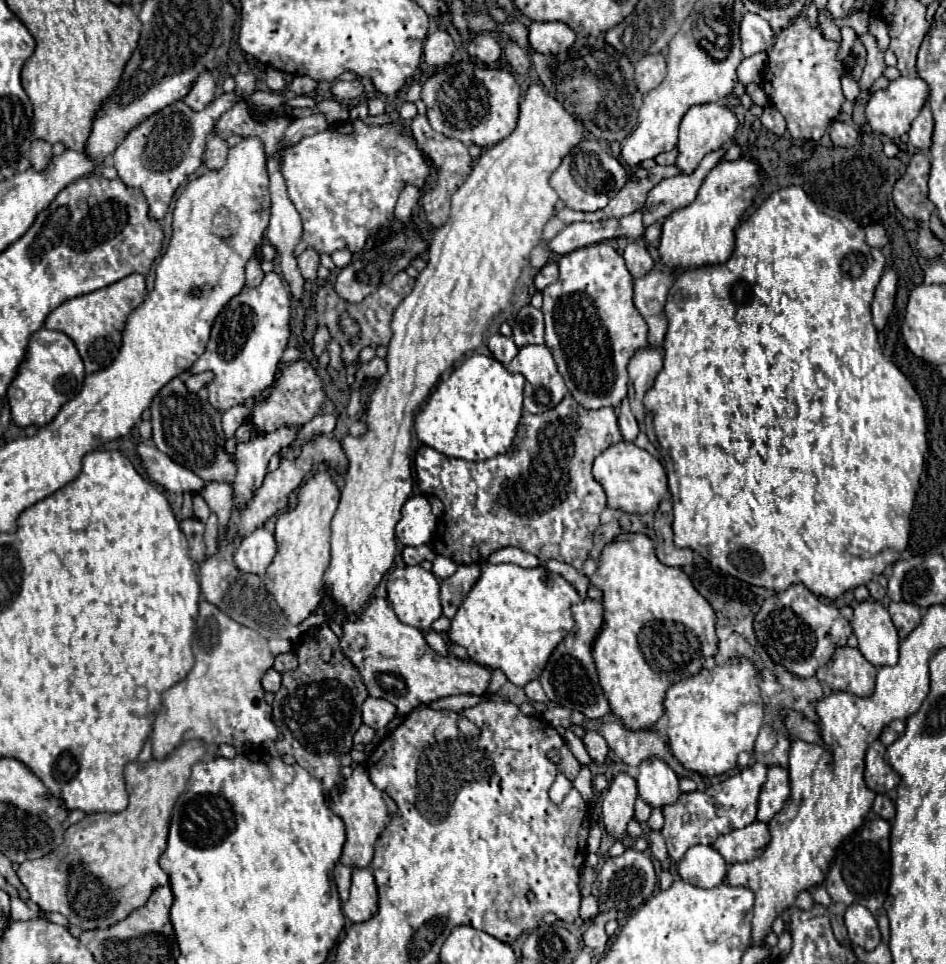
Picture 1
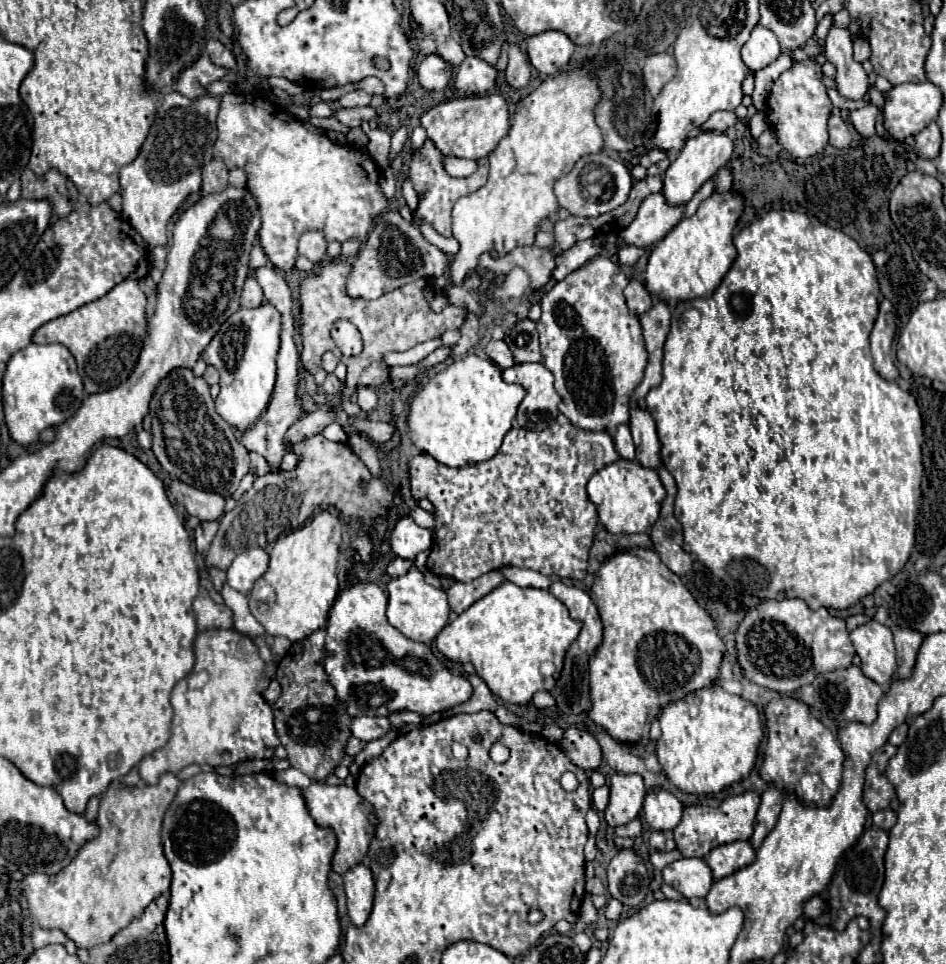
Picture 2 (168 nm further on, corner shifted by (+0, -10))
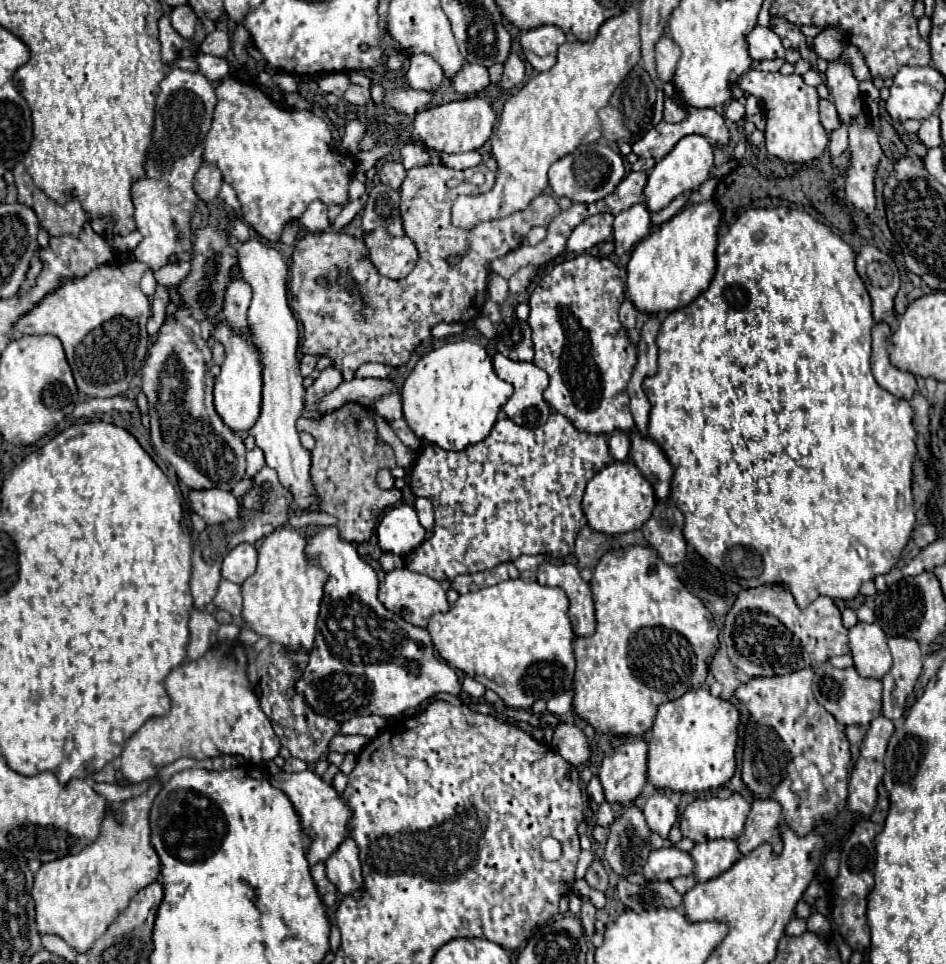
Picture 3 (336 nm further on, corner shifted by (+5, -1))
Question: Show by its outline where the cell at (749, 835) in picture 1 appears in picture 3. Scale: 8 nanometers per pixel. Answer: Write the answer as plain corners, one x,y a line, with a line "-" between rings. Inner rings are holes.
725,839
699,843
689,851
689,855
695,863
693,875
697,881
711,881
719,877
741,857
737,843

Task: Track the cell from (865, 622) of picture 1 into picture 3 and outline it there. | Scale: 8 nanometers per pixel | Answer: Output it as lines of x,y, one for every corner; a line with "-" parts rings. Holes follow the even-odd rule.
857,623
849,629
849,647
855,669
861,677
881,679
891,669
887,637
877,623

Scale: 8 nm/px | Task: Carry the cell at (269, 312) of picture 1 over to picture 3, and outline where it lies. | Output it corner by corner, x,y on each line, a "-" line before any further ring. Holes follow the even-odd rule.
227,323
215,325
211,337
223,343
227,349
225,363
221,365
221,375
215,379
215,411
231,431
249,431
259,419
261,411
261,363
257,359
257,351
253,343
249,343
247,333
239,335
229,329

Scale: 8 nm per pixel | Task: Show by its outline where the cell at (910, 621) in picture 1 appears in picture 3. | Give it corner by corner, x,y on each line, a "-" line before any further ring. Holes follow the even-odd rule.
889,639
893,667
883,677
883,715
887,719
901,719
905,713
905,699
913,691
923,667
923,655
915,639

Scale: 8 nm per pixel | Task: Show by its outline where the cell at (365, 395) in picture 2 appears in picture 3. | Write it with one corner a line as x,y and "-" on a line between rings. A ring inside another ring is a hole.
391,393
391,395
385,395
385,397
377,399
377,403
373,405
373,409
375,409
377,415
381,415
387,421
393,421
393,419
401,419
403,417
399,393

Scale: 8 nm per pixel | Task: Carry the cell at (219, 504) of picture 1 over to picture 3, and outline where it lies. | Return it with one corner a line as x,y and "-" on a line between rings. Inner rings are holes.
259,447
247,451
247,477
257,475
265,467
265,455

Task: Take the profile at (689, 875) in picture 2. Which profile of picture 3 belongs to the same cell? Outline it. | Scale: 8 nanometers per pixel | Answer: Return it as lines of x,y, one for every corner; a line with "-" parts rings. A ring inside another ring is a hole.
677,847
653,849
641,875
649,881
673,881
681,875
693,875
693,859
689,853
679,851

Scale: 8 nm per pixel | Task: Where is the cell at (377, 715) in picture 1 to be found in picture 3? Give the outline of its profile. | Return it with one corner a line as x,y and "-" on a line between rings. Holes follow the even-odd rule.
379,715
353,717
341,725
341,735
365,735
373,739
385,727
385,719

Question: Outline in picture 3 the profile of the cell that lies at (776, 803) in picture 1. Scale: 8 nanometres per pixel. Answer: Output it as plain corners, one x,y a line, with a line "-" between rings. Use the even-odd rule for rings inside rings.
773,799
753,801
751,813
745,821
745,831
737,839
741,855
751,853
753,849
761,847
763,843
769,843
773,853
779,855
779,851
783,849
781,831
779,831
781,825
783,825
783,815
781,815
781,807
777,801
773,801

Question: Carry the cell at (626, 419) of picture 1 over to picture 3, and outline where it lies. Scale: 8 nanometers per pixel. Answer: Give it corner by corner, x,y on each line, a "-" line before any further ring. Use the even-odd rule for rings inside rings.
613,431
609,435
609,451
615,461
625,461
629,457
629,437
623,431

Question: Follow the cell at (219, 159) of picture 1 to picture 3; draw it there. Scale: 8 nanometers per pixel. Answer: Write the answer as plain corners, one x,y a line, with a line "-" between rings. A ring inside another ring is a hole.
203,163
201,169
197,171
195,175
195,193
201,201
205,203
213,203
219,195
219,189
221,189
221,183
223,183
223,177
221,177
221,171
209,163

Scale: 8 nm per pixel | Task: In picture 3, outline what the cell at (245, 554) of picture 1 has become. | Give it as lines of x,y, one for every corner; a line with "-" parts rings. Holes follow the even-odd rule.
243,543
243,545
237,545
235,549
231,549
227,553
227,557
223,559
221,577
241,585
247,577
251,577
255,573
255,567
257,567
257,551
253,545

